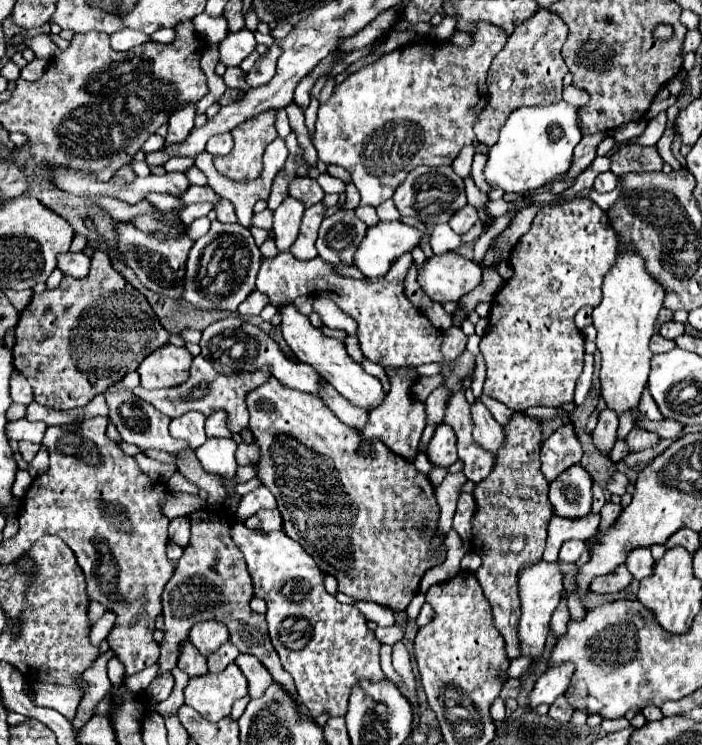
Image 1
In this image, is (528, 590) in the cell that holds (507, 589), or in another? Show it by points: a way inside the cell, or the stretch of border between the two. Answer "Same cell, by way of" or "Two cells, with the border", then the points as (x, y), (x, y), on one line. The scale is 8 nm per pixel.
Two cells, with the border (522, 655), (521, 640), (519, 640), (518, 635), (521, 617), (518, 573), (524, 567), (528, 567), (529, 564), (537, 563), (542, 559)

